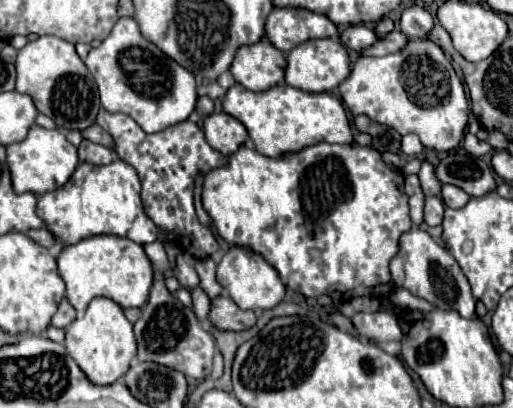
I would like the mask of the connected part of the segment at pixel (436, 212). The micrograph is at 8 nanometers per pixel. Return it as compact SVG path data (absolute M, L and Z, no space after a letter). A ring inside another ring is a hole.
M439 196L425 198L425 224L427 226L439 226L443 222L443 202Z

